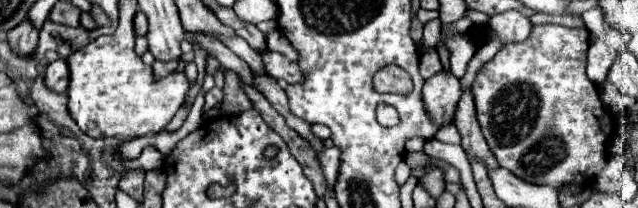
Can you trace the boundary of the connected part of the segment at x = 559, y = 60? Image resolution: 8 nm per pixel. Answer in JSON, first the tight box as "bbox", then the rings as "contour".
{"bbox":[472,24,612,188],"contour":[[[538,24],[532,28],[532,34],[528,38],[528,42],[522,44],[508,44],[502,52],[498,52],[490,62],[486,62],[480,72],[476,74],[476,80],[472,84],[472,94],[474,94],[474,102],[476,102],[476,116],[482,128],[482,134],[492,150],[492,154],[496,156],[498,164],[502,168],[510,168],[512,174],[520,176],[526,182],[532,184],[552,184],[556,188],[560,188],[562,184],[568,182],[582,182],[582,184],[592,184],[594,178],[600,174],[600,170],[606,164],[606,140],[608,134],[612,130],[612,120],[606,114],[600,96],[598,96],[598,88],[596,84],[586,76],[586,52],[588,52],[588,30],[578,30],[578,28],[564,28],[558,24]]]}

